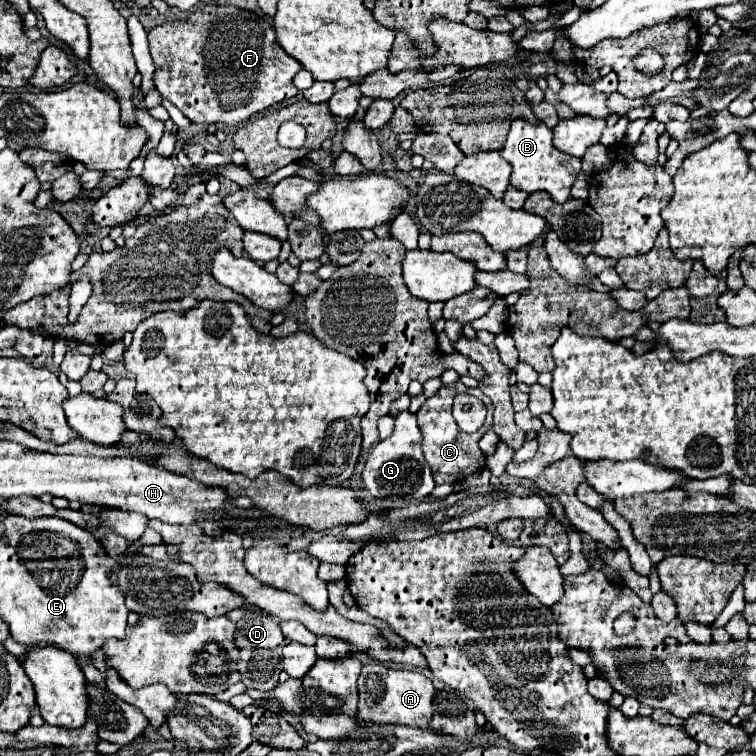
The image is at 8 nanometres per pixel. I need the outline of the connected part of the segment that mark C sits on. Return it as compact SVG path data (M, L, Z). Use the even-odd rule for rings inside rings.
M455 382L453 386L443 386L435 396L427 398L421 410L417 412L417 422L423 434L423 454L425 460L431 464L435 484L455 484L485 466L485 456L479 448L481 432L473 432L473 434L461 432L451 416L451 404L455 392L465 392L465 390L467 388L461 382Z

